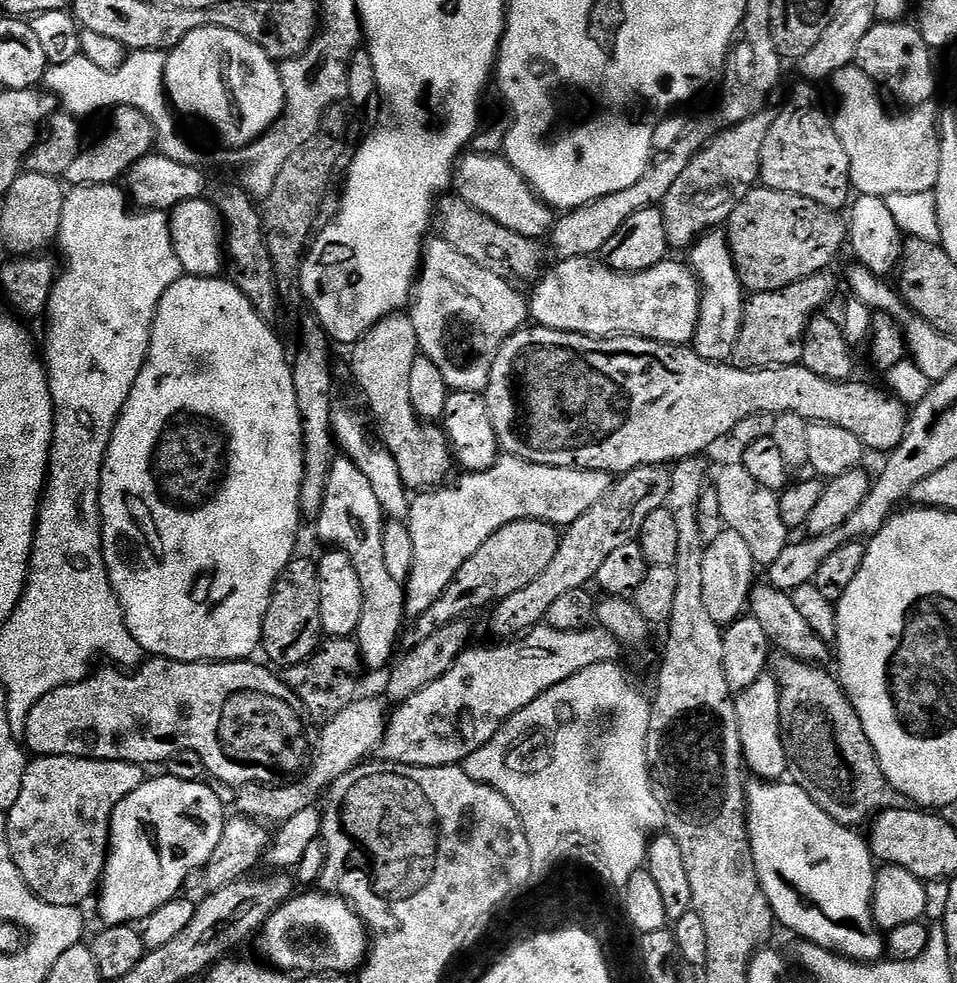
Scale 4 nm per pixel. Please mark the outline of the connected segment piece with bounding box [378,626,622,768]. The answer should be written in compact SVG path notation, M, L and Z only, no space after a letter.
M541 626L525 632L515 642L492 643L496 644L489 648L465 648L438 682L430 682L414 698L395 705L378 749L387 763L415 768L463 765L474 750L494 738L505 720L530 706L534 698L590 666L613 663L622 652L622 645L599 626L581 632Z

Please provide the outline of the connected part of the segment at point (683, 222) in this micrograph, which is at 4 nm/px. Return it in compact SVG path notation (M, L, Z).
M765 110L738 122L733 128L719 132L704 149L682 170L682 174L670 186L666 198L659 204L662 222L666 222L666 238L669 249L691 249L704 235L727 225L730 214L750 190L757 187L762 162L762 142L772 125L773 113Z

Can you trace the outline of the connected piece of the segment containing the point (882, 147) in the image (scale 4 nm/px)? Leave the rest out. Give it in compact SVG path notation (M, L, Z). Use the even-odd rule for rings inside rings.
M851 67L838 70L832 75L830 87L836 91L836 112L832 116L832 125L850 158L850 178L852 187L859 195L874 195L887 198L890 194L918 194L933 191L938 182L938 111L935 103L918 104L904 110L901 116L891 120L884 113L884 104L880 101L881 89L863 68Z

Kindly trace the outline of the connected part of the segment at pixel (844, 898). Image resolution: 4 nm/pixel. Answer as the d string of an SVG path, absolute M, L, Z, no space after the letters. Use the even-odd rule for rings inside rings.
M752 782L747 785L748 803L746 811L748 813L748 841L752 847L752 857L756 863L758 870L758 878L762 886L766 898L772 907L773 917L777 921L780 920L792 932L800 935L801 941L817 944L822 946L828 952L834 952L838 956L853 962L876 962L885 955L886 940L878 931L876 919L872 916L872 895L874 894L874 886L876 885L877 865L874 863L872 850L867 839L864 840L859 835L859 831L851 828L844 828L838 822L834 822L834 818L830 818L830 814L826 814L815 802L810 798L808 792L803 792L795 782Z

